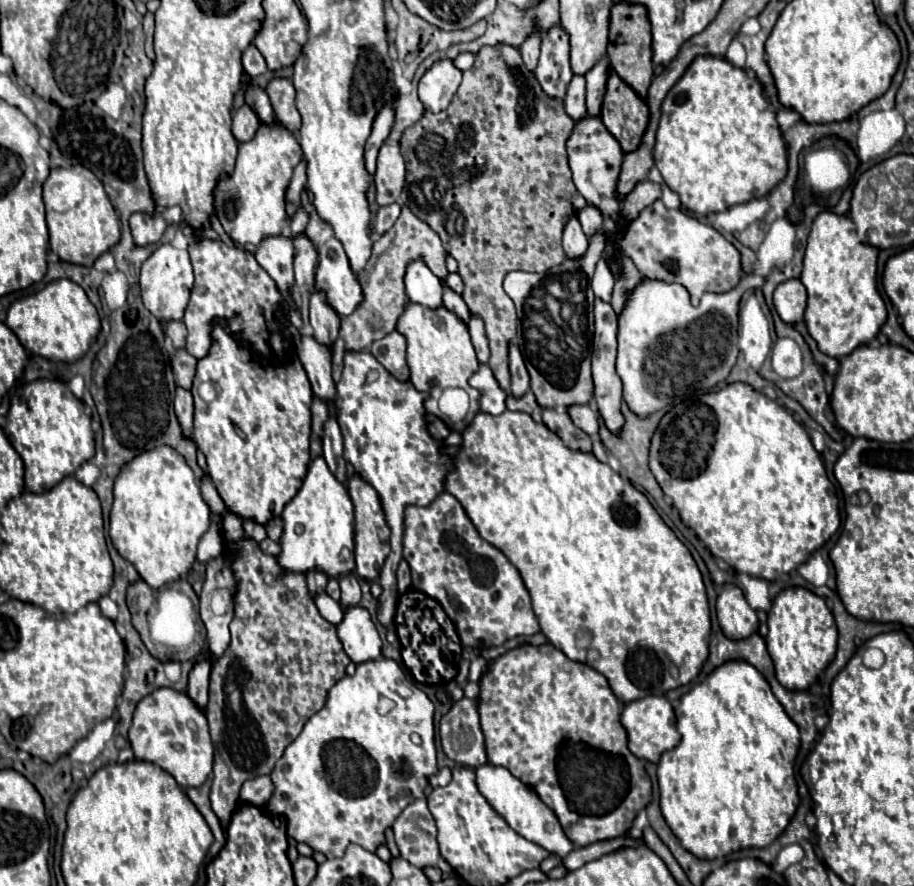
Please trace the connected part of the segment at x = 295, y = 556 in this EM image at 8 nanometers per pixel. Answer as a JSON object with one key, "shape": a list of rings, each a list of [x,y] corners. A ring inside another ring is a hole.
{"shape":[[[322,456],[312,460],[312,464],[308,466],[302,488],[282,510],[280,522],[282,522],[282,536],[278,540],[280,554],[276,556],[276,560],[282,574],[288,574],[288,572],[308,574],[310,570],[316,570],[326,574],[328,578],[340,580],[342,576],[348,576],[354,572],[354,560],[340,562],[338,558],[342,548],[348,548],[350,552],[354,552],[352,500],[348,496],[346,486],[332,476]]]}

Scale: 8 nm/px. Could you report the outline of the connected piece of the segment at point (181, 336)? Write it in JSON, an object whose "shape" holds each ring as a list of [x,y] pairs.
{"shape":[[[184,322],[166,324],[166,336],[172,340],[172,344],[174,344],[176,350],[184,348],[184,344],[186,344],[186,328],[184,328]]]}

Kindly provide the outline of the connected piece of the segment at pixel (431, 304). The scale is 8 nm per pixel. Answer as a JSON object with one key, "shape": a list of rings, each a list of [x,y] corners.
{"shape":[[[420,260],[408,266],[404,282],[406,282],[406,296],[410,302],[432,310],[442,306],[442,282],[438,276],[430,272],[426,264],[420,264]]]}

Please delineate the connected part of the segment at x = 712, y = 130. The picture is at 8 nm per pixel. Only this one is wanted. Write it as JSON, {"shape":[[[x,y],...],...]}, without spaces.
{"shape":[[[698,56],[662,102],[662,118],[656,132],[654,162],[666,186],[680,196],[686,210],[696,214],[724,212],[730,206],[766,196],[786,176],[786,144],[776,113],[768,110],[762,86],[746,70],[734,68],[724,58]]]}

